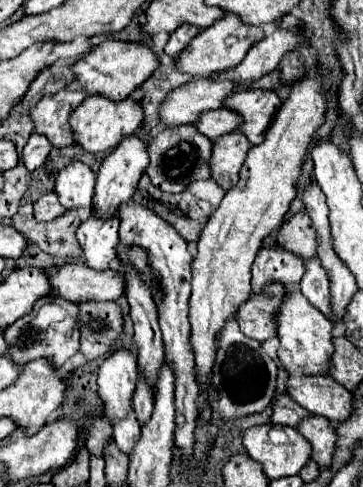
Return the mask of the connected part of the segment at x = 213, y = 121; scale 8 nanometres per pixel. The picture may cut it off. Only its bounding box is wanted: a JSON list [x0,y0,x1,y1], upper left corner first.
[197,109,245,139]

